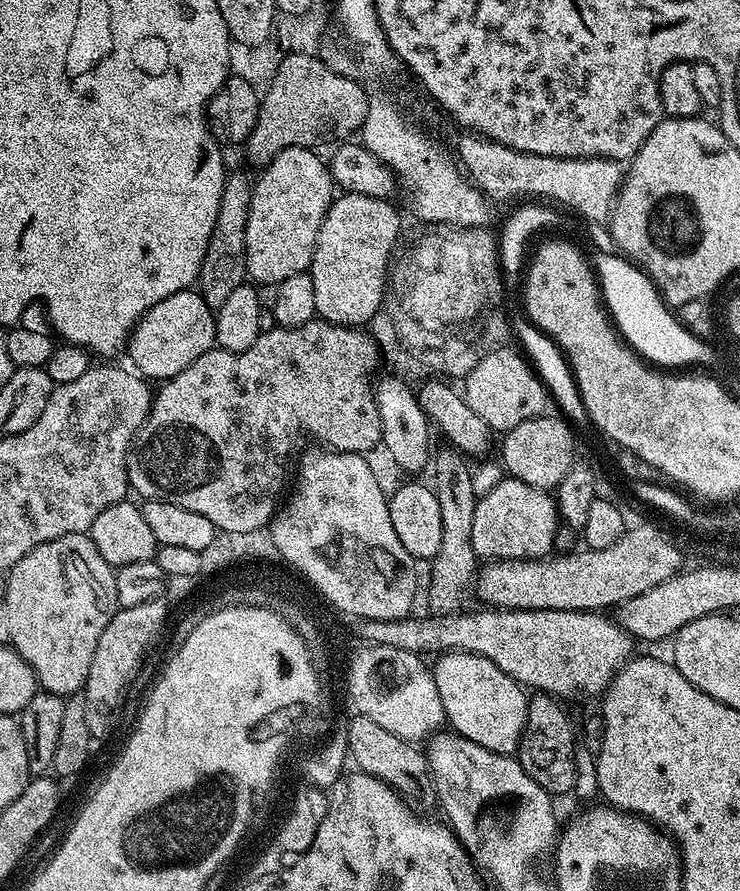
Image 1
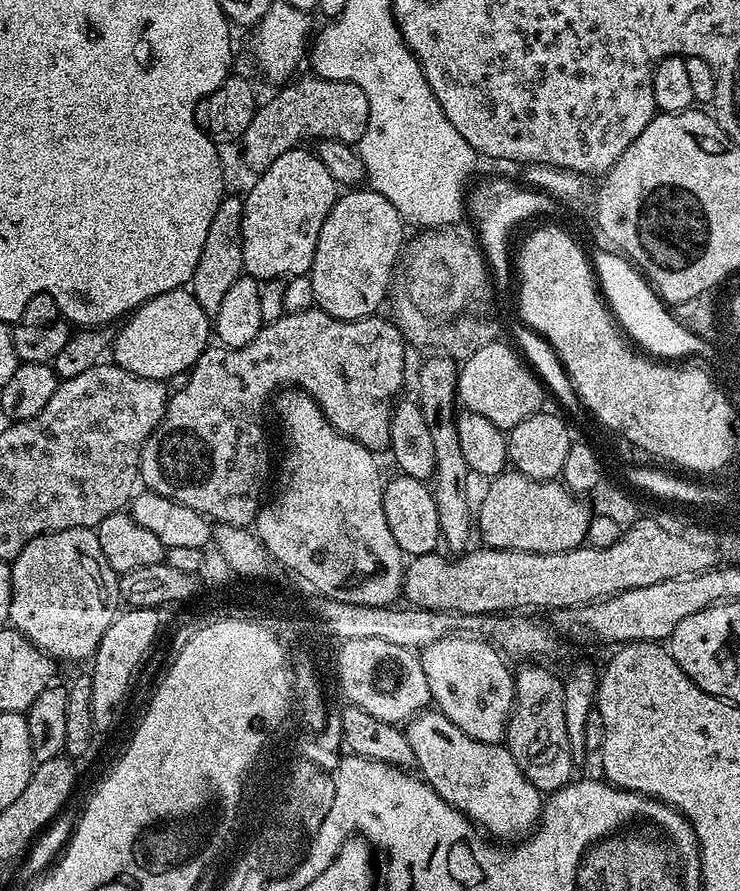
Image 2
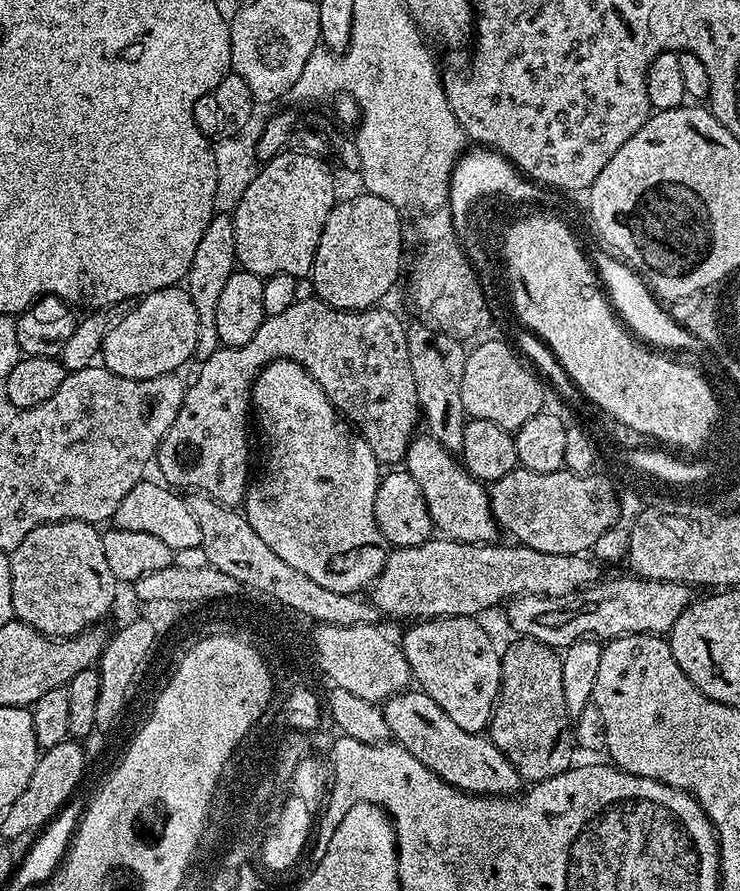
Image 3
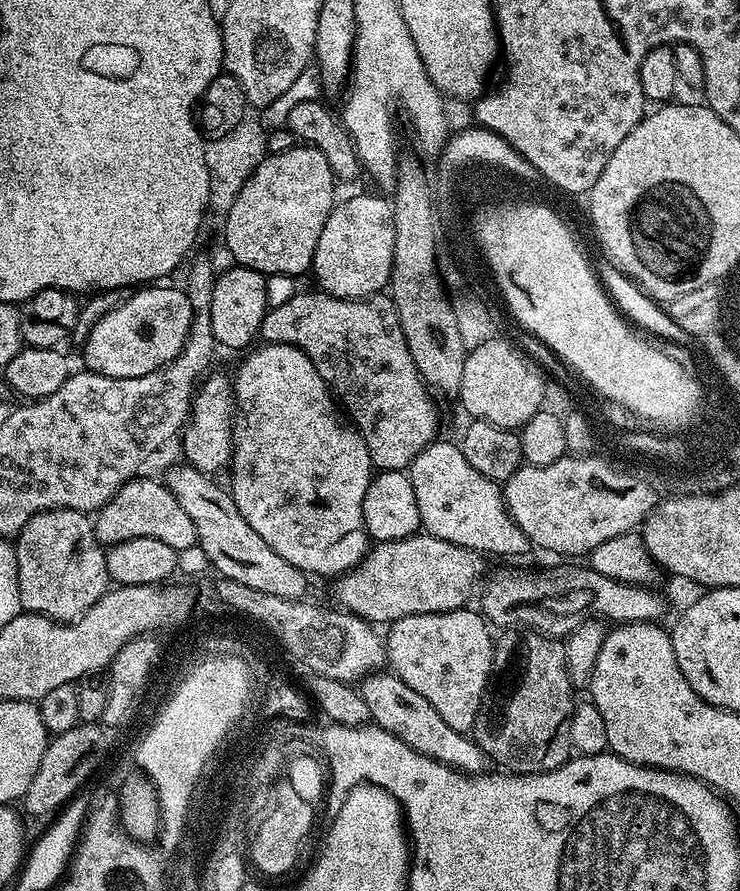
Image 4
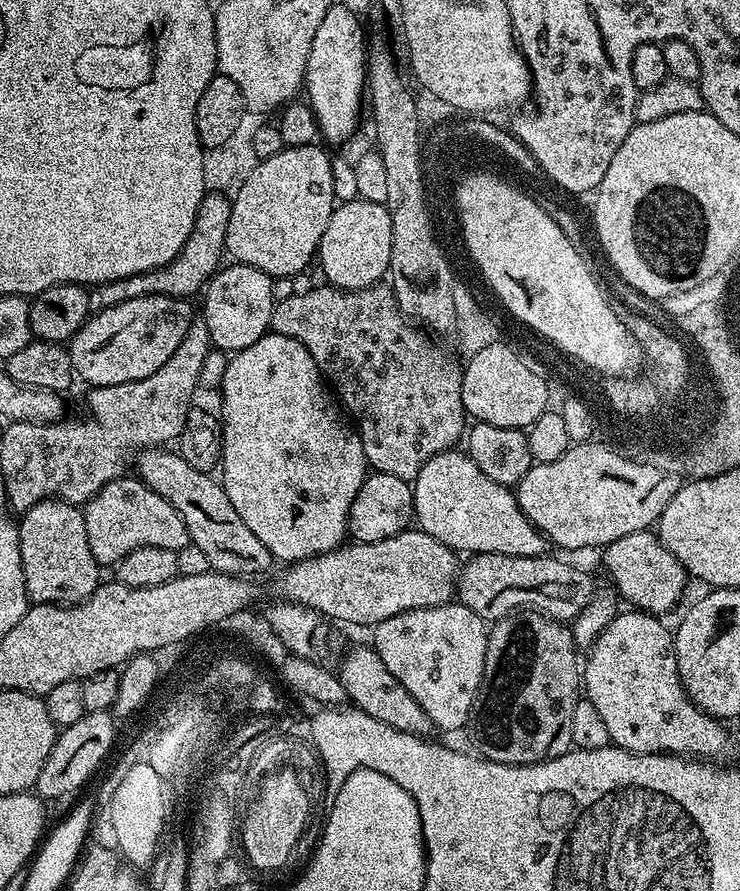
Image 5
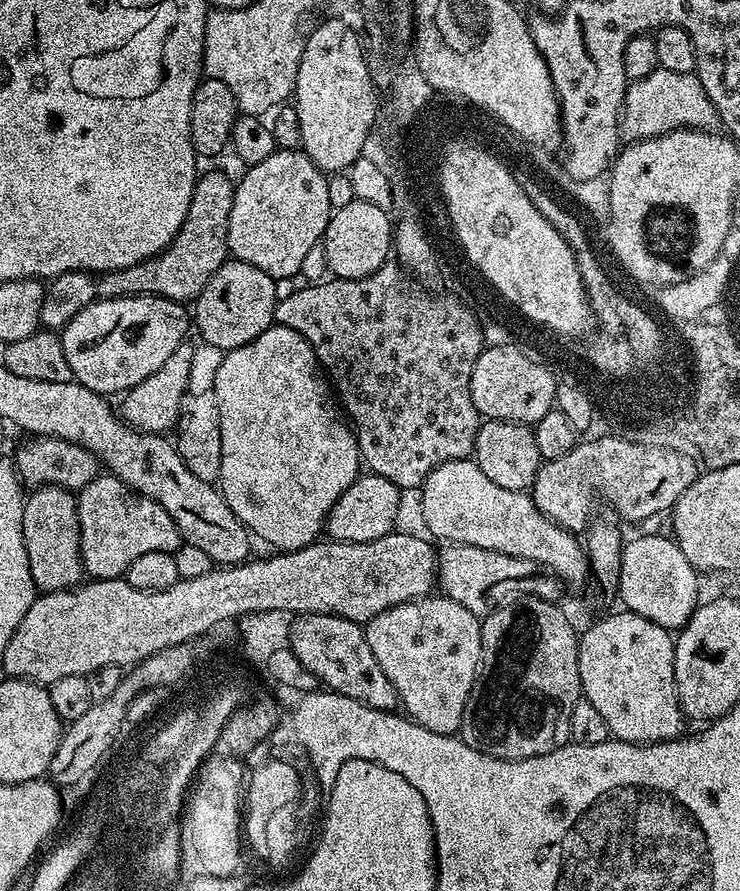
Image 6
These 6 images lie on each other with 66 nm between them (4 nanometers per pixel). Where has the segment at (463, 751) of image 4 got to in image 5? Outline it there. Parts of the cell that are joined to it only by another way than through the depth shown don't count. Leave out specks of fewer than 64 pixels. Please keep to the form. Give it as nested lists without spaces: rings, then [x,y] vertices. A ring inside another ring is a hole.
[[[375,647],[350,649],[340,668],[338,667],[338,675],[348,700],[366,714],[370,714],[370,718],[378,718],[378,722],[386,722],[386,726],[394,726],[396,730],[415,736],[427,737],[433,731],[430,718],[426,718],[422,706],[418,706],[418,702],[410,698],[410,690],[406,690],[406,686],[402,686],[402,682],[398,682],[398,678],[394,678],[390,670],[386,670],[386,662],[382,662]]]

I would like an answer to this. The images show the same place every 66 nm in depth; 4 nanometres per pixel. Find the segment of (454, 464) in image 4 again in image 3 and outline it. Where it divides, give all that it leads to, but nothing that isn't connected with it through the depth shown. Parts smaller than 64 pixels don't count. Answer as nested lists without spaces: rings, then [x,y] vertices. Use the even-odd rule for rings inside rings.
[[[417,434],[408,441],[406,470],[418,482],[418,490],[422,490],[422,498],[426,498],[426,506],[430,510],[435,531],[449,540],[460,540],[464,544],[491,544],[497,539],[498,525],[492,513],[492,503],[488,500],[489,489],[477,480],[464,467],[453,453],[444,449],[433,436]]]

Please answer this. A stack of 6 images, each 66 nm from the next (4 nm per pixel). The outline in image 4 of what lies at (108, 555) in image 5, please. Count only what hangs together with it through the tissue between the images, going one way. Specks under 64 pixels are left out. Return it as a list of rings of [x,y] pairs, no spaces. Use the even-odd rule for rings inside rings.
[[[137,478],[123,484],[106,507],[95,513],[96,539],[105,546],[111,546],[130,542],[130,538],[158,538],[158,542],[174,546],[176,552],[197,544],[194,522],[190,522],[190,514],[178,506],[178,498],[174,498],[167,483],[144,479]]]

